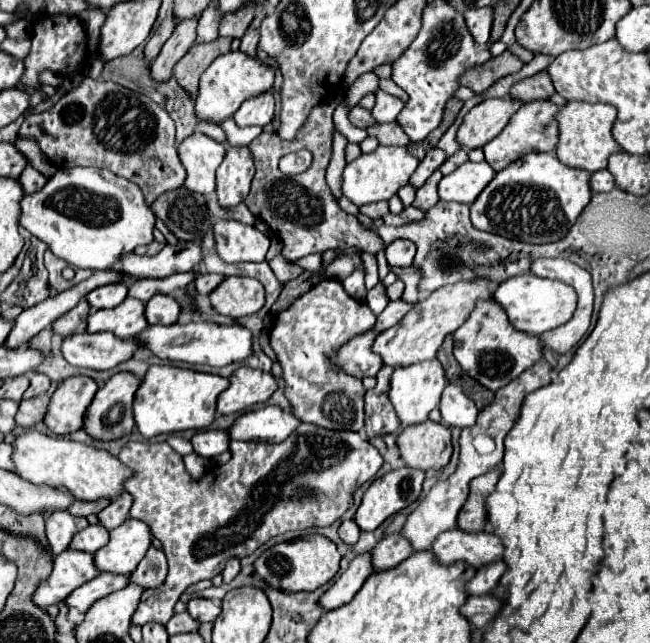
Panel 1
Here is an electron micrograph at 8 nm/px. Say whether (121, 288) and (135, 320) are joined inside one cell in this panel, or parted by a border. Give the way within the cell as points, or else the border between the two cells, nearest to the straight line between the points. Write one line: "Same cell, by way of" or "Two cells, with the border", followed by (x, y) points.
Two cells, with the border (92, 310), (115, 308), (117, 307), (117, 305), (120, 305), (128, 296)

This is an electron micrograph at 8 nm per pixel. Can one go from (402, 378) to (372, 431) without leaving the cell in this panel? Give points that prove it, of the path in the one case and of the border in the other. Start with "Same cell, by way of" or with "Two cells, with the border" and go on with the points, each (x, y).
Two cells, with the border (394, 368), (390, 380), (389, 399), (401, 420), (402, 427)

